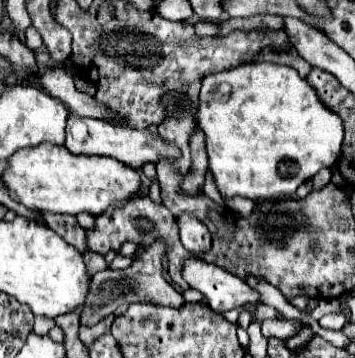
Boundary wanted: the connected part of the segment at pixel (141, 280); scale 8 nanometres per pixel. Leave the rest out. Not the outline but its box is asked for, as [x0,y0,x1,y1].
[80,242,184,326]

